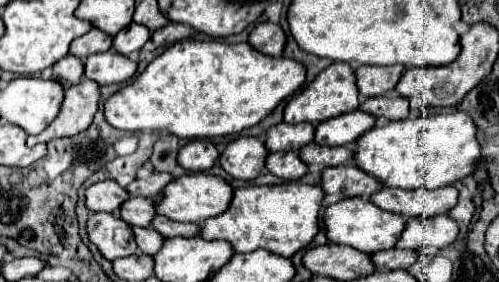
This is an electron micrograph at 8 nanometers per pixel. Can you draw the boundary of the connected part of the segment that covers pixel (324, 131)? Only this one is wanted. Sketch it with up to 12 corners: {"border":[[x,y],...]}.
{"border":[[354,110],[316,126],[320,146],[346,146],[376,118]]}

